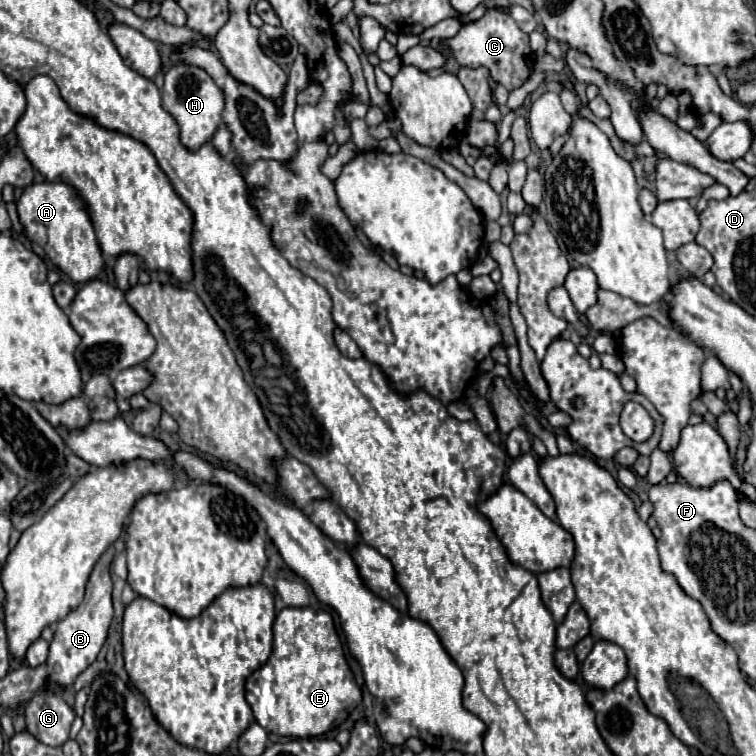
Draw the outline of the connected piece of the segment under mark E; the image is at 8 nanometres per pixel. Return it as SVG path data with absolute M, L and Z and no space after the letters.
M285 607L277 617L275 617L275 623L273 623L273 653L271 657L267 659L267 663L257 669L249 679L247 679L247 703L251 705L253 709L253 715L257 719L257 723L261 727L265 727L265 731L271 731L275 735L285 735L285 737L317 737L317 735L323 735L327 733L335 721L345 713L349 715L359 703L361 703L361 689L357 687L355 679L353 679L353 673L345 661L345 655L343 655L343 645L339 641L339 635L335 631L335 625L333 625L333 617L327 613L327 611L313 611L311 607Z

